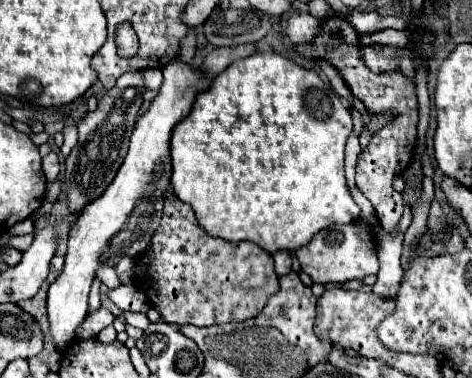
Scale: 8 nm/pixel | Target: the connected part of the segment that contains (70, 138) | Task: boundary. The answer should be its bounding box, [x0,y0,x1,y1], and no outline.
[60,124,78,158]

